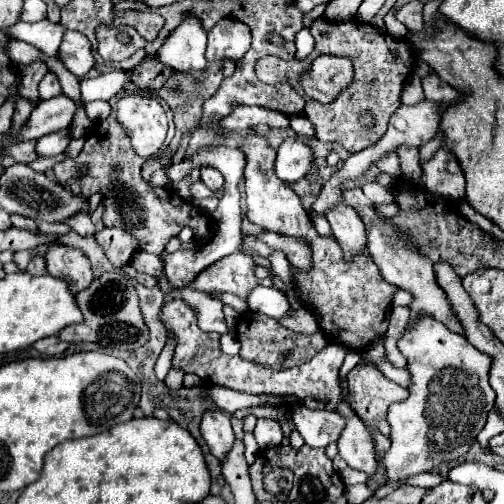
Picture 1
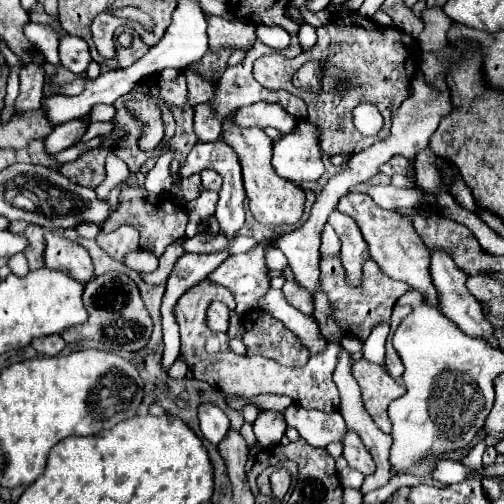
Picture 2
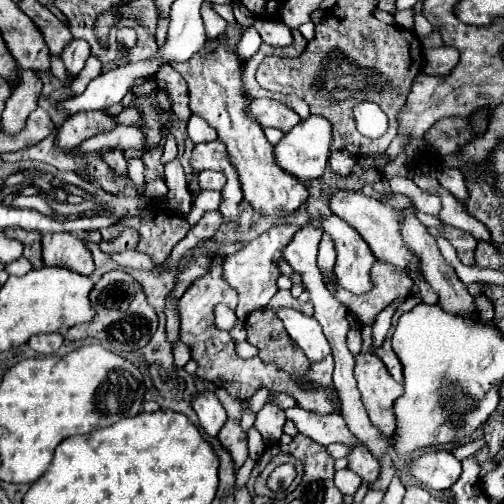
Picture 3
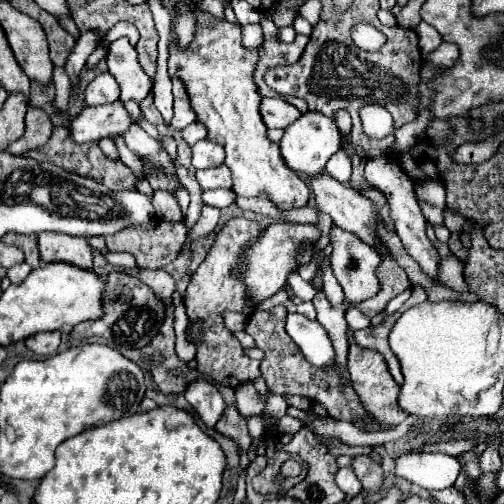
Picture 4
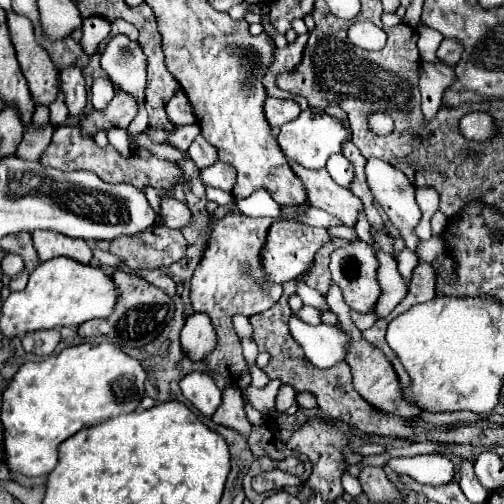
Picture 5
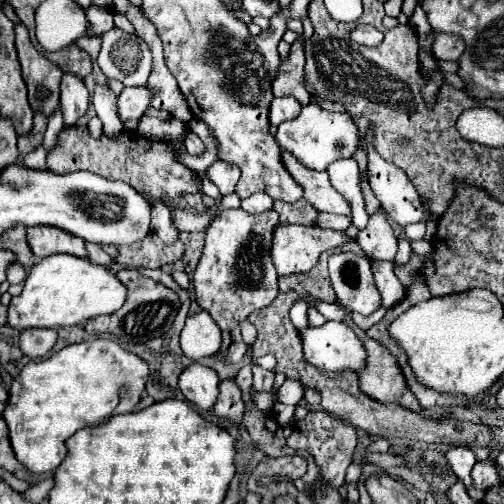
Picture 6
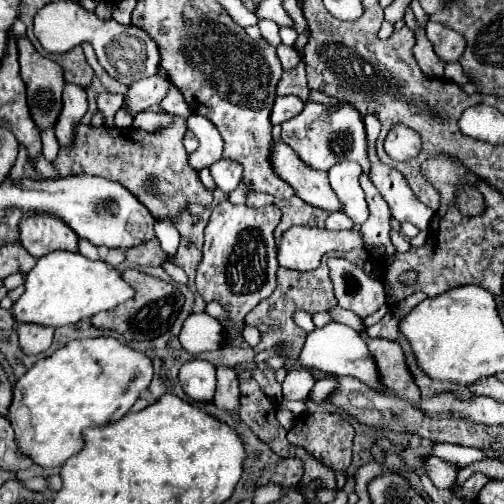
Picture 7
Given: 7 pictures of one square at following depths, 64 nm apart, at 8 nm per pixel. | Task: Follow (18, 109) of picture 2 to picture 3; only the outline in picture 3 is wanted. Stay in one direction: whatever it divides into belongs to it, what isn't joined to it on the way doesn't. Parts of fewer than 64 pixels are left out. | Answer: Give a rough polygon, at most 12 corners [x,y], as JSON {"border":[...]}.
{"border":[[20,70],[2,112],[2,132],[16,136],[36,108],[42,82]]}

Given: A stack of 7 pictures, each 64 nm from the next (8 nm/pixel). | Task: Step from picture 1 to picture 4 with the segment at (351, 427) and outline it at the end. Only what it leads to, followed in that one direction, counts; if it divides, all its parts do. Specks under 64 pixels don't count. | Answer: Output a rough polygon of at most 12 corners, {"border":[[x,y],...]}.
{"border":[[370,456],[354,458],[352,468],[366,492],[380,492],[382,466]]}

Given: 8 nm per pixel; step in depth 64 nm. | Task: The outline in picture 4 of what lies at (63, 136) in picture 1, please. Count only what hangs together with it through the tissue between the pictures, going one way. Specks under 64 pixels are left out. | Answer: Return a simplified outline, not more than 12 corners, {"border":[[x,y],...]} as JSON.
{"border":[[122,100],[84,108],[72,120],[76,142],[124,134],[132,124]]}

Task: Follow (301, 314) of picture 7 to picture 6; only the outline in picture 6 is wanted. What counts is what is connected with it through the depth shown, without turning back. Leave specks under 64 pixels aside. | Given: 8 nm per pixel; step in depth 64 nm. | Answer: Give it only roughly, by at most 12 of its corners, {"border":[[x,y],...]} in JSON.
{"border":[[301,300],[290,310],[296,328],[308,327],[308,304]]}

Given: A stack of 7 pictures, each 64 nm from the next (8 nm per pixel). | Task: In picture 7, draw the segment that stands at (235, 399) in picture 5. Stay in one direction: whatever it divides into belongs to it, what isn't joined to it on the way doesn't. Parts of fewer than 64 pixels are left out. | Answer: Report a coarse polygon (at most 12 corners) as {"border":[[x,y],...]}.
{"border":[[216,368],[214,404],[238,410],[240,390],[232,368]]}

